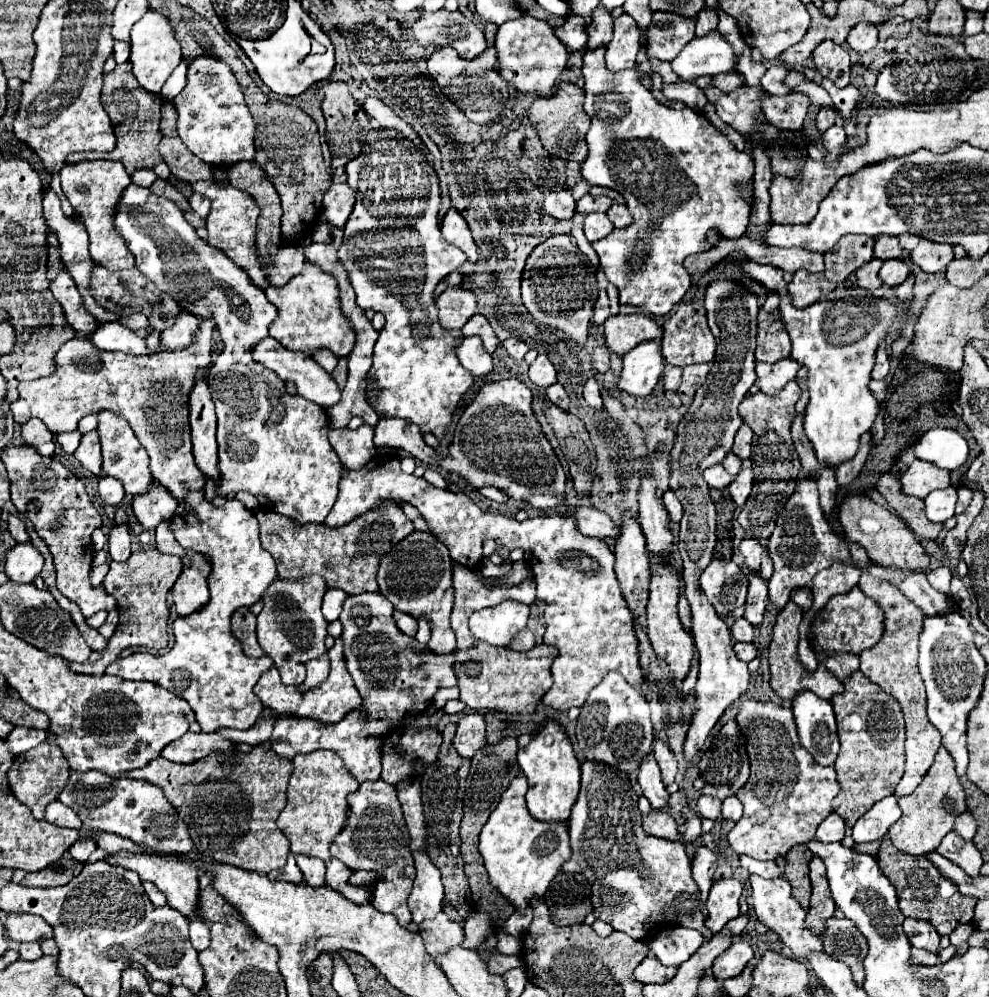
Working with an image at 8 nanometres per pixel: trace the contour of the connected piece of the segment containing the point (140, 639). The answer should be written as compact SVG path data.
M157 549L133 553L127 563L115 563L111 561L111 569L105 575L103 587L109 595L117 599L117 611L119 611L119 625L113 633L109 645L101 653L91 653L91 657L81 665L71 665L69 669L73 673L85 673L85 675L97 675L101 677L105 673L105 667L113 663L119 653L127 647L149 647L149 649L165 649L169 643L167 635L167 621L169 621L169 609L167 609L167 593L175 585L177 577L181 575L183 565L181 559L175 555L165 555Z

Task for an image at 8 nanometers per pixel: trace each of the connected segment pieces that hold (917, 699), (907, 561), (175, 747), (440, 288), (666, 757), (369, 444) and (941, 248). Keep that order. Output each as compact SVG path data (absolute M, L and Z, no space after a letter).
M862 574L858 587L861 587L861 591L867 597L875 599L885 613L885 633L881 641L875 647L865 649L859 659L861 659L861 673L869 677L873 683L881 685L883 691L893 695L903 707L903 715L907 723L907 741L905 741L907 761L905 761L905 773L895 789L895 797L903 797L903 795L911 795L915 787L923 781L941 745L941 733L929 723L927 713L925 713L927 695L925 695L923 679L917 669L917 647L919 647L919 633L921 633L921 623L925 619L925 613L911 599L901 595L897 587L885 583L883 579Z
M867 495L847 497L839 509L839 521L845 529L845 537L849 541L855 541L861 547L865 547L869 553L869 559L875 561L877 565L901 567L901 571L921 571L921 573L931 571L931 567L929 567L931 559L925 553L925 549L921 547L919 539L913 535L913 531L907 529L907 525L901 519L897 519L895 513L877 505Z
M187 731L183 737L171 741L161 757L173 761L173 763L195 763L197 759L203 759L209 755L209 751L235 751L235 743L221 737L219 733L191 733Z
M453 271L453 273L449 273L449 275L447 275L447 277L445 277L445 279L443 279L443 281L441 281L437 287L435 287L435 293L433 293L433 295L435 295L435 297L439 297L439 295L441 295L441 293L443 293L447 287L461 285L461 279L463 279L463 277L459 275L459 271Z
M655 741L655 759L661 767L661 777L663 777L663 783L669 785L675 781L677 777L677 759L675 755L671 753L671 749L667 747L665 741Z
M363 423L359 429L329 429L329 441L345 467L361 469L375 455L373 427Z
M919 239L919 245L909 253L909 259L925 273L941 273L953 259L953 247L947 243Z

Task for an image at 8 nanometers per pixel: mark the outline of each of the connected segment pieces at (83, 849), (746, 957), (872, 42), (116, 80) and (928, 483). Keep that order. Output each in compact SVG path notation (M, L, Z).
M83 837L83 839L79 839L79 841L69 849L69 853L71 853L71 859L75 859L75 861L79 861L79 863L87 863L87 861L89 861L89 855L91 855L95 849L97 849L95 839Z
M737 937L737 941L713 961L713 975L717 981L737 977L751 959L753 947L747 941L741 941L741 937Z
M859 23L847 37L847 43L853 51L865 53L877 45L877 27L871 23Z
M131 63L117 65L111 73L103 75L103 93L101 101L105 111L111 117L111 123L115 127L117 135L117 145L109 153L73 153L73 157L67 157L67 163L79 163L79 161L89 161L89 159L111 159L111 161L121 161L127 169L127 173L135 173L139 169L153 169L161 159L159 155L159 141L161 141L161 131L159 131L159 121L161 121L161 97L159 95L149 95L137 79L131 73Z
M913 461L909 469L903 473L901 489L905 495L913 495L917 499L925 499L935 489L945 489L951 485L949 471L935 467L929 461Z

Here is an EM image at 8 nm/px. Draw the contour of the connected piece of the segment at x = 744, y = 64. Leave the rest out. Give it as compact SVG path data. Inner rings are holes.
M749 47L745 49L745 53L743 53L743 57L741 57L739 67L741 67L741 69L739 69L739 71L741 71L741 75L745 77L745 83L747 83L749 87L755 87L755 89L763 91L763 87L761 87L759 79L763 77L763 73L765 73L767 69L765 69L765 65L763 65L763 63L755 63L755 61L751 61L751 49L749 49Z

